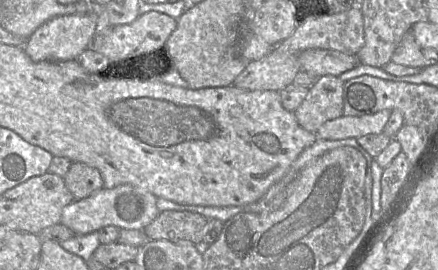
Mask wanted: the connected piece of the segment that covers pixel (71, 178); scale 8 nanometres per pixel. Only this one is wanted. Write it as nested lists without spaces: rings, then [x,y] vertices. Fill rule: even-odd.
[[[72,162],[63,178],[74,200],[89,197],[104,187],[99,170],[82,162]]]

